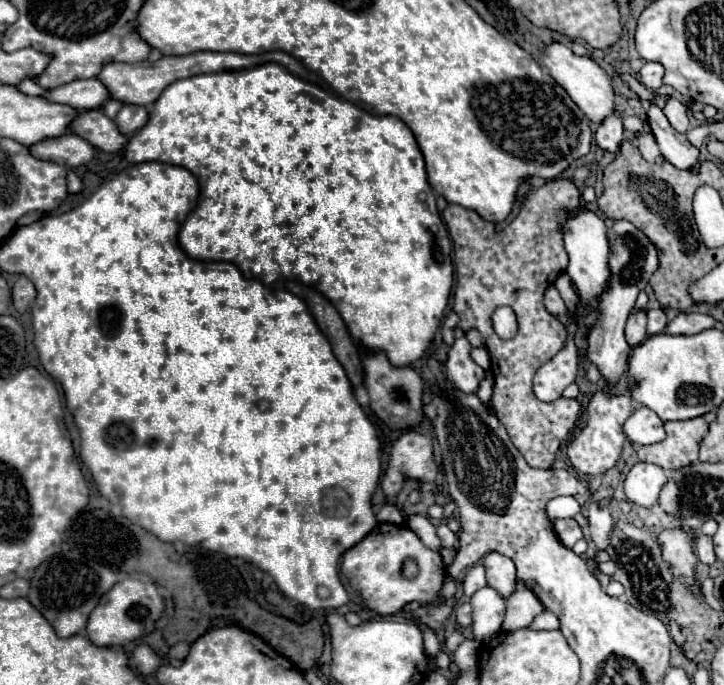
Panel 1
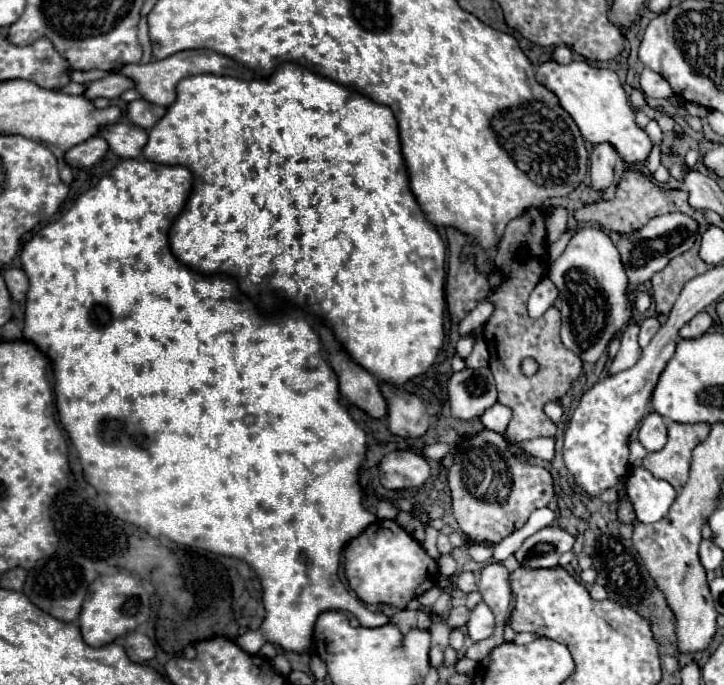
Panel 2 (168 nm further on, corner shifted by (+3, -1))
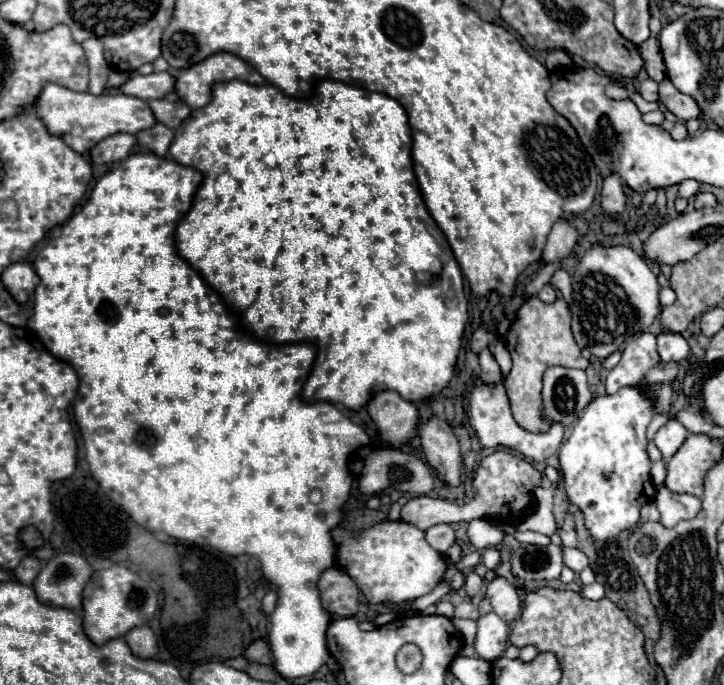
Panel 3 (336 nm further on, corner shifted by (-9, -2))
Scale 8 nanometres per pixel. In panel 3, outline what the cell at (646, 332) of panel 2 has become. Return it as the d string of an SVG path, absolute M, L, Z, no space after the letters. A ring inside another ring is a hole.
M662 331L656 339L658 339L658 353L660 353L662 361L676 361L676 363L680 363L682 359L690 357L688 341L680 333Z

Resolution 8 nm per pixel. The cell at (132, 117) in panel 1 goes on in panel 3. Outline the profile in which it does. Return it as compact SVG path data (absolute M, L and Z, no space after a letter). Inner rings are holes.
M166 99L150 101L150 109L152 109L156 121L164 123L170 129L176 129L188 117L188 113L192 111L188 105L184 105L180 101L176 103L176 101L166 101Z

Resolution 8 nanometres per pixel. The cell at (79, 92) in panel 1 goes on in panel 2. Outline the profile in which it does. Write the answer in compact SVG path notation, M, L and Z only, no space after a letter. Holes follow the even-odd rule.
M110 72L104 78L100 78L96 82L90 82L84 96L88 100L100 98L100 96L112 100L112 98L118 98L120 94L124 94L130 88L134 88L134 80L132 78L128 78L128 76L120 74L120 72Z

